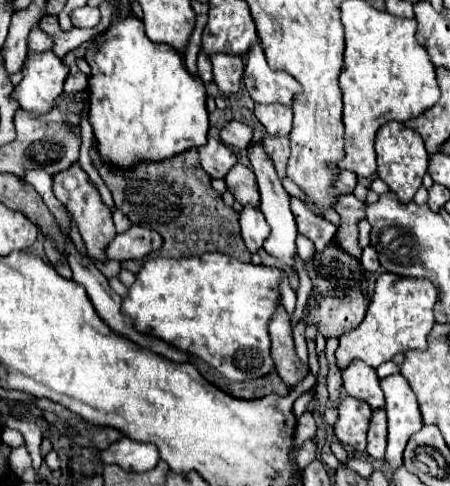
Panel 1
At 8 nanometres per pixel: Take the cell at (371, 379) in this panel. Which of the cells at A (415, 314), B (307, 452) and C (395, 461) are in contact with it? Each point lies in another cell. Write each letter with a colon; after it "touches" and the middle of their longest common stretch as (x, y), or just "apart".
A: touches (362, 361)
B: apart
C: touches (382, 392)

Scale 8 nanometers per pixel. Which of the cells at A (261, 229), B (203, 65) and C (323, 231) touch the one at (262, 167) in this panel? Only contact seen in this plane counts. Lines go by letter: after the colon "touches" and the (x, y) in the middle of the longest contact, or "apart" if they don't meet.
A: touches (267, 224)
B: apart
C: touches (293, 215)

